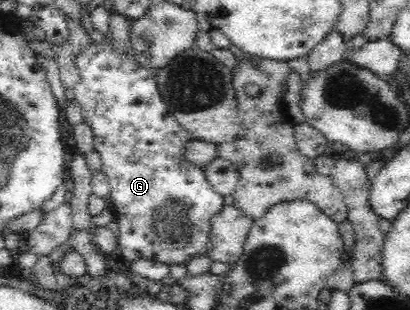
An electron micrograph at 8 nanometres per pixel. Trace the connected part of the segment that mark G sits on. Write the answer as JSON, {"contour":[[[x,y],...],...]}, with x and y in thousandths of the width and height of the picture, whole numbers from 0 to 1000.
{"contour":[[[268,84],[246,106],[244,129],[215,116],[205,155],[176,171],[176,203],[195,248],[178,297],[205,377],[202,397],[220,410],[227,484],[244,503],[246,555],[268,600],[259,639],[278,665],[276,703],[290,735],[288,800],[307,845],[359,839],[371,852],[454,855],[517,806],[517,706],[546,671],[546,632],[522,610],[498,535],[459,506],[468,435],[410,365],[383,274],[380,229],[329,194],[320,139],[295,168]]]}

